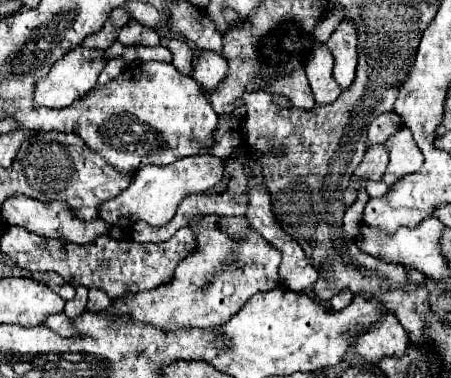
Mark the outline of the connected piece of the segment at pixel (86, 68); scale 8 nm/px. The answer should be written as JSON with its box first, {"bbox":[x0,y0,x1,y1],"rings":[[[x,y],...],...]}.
{"bbox":[33,47,107,107],"rings":[[[75,47],[73,51],[63,55],[51,67],[51,71],[45,77],[37,79],[35,93],[33,93],[35,107],[69,107],[69,103],[75,103],[89,89],[93,89],[93,85],[95,85],[99,73],[101,73],[101,69],[105,67],[105,63],[107,61],[103,59],[103,51],[87,49],[87,47]]]}

